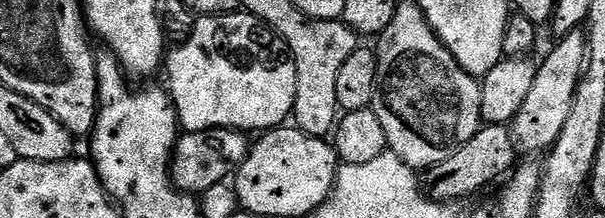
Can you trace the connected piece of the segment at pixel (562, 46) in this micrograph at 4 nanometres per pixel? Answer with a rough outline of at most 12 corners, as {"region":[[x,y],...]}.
{"region":[[571,31],[539,61],[511,123],[522,154],[553,144],[585,71],[587,37]]}

